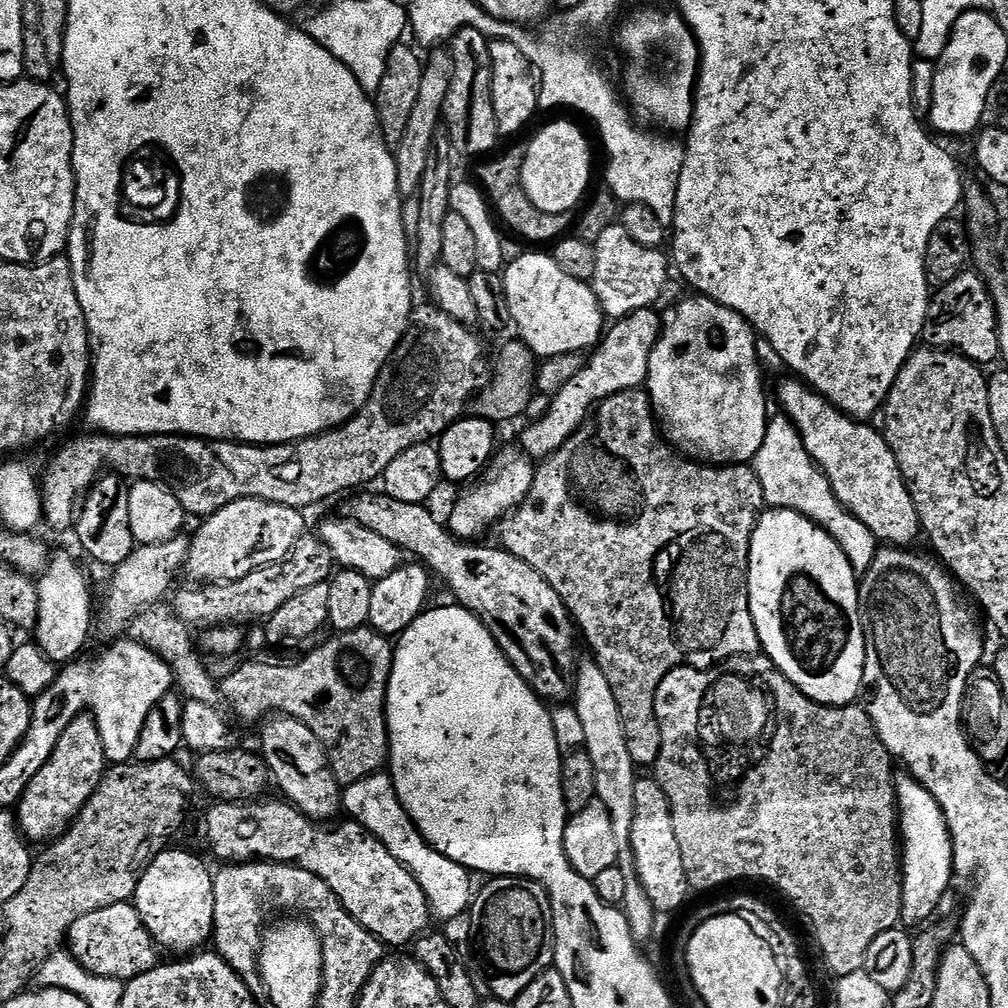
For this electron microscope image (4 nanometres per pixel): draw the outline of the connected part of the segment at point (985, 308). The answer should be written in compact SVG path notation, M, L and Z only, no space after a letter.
M979 271L959 272L952 281L943 285L940 292L931 297L928 306L928 320L924 324L922 337L925 345L959 352L967 360L988 366L1000 355L1000 343L996 333L996 307L986 287L986 281Z

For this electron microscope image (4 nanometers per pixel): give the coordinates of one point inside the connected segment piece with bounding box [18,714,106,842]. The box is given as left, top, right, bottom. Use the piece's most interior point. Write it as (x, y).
(58, 791)

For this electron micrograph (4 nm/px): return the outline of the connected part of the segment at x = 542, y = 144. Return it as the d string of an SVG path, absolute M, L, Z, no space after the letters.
M556 120L553 124L546 125L529 144L526 144L524 163L519 165L518 172L519 187L524 189L534 206L546 210L548 214L572 212L579 209L582 201L589 195L592 148L578 125L571 124L568 120Z

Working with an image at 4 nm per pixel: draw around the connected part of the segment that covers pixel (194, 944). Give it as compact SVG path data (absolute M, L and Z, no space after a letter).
M175 846L159 852L140 880L134 903L152 935L163 947L165 944L180 952L176 954L195 953L212 940L214 872L192 852L183 852Z

